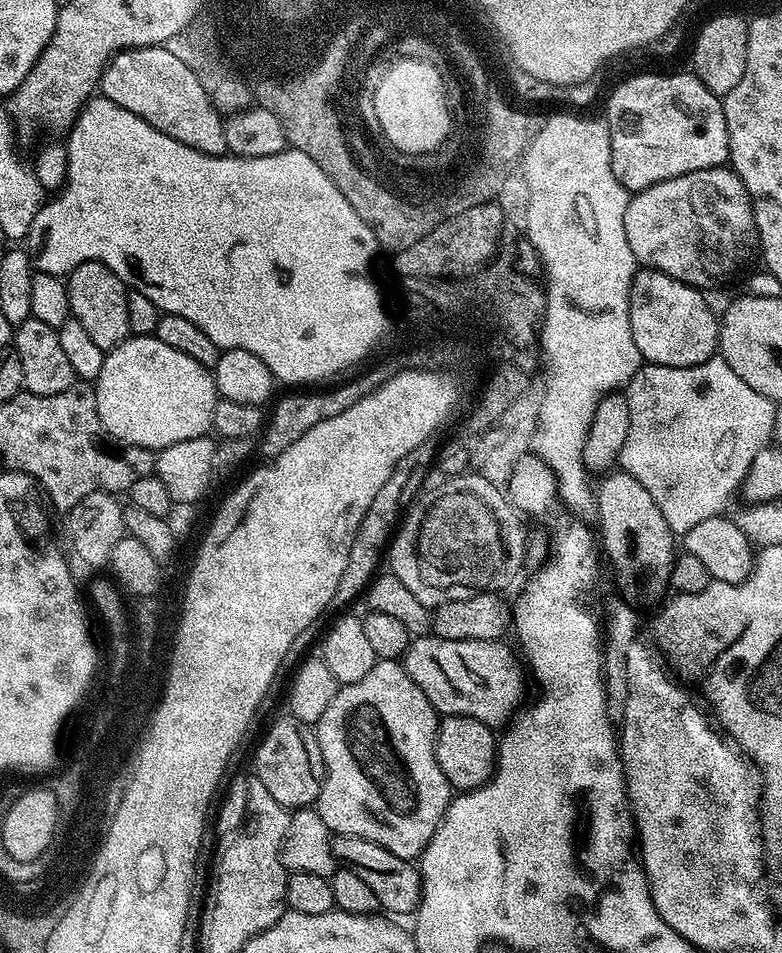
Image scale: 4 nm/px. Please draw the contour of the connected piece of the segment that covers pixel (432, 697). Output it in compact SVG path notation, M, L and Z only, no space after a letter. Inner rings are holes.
M425 634L409 643L402 663L437 713L444 716L469 716L489 726L504 726L521 707L524 684L520 681L516 660L504 642L447 640L435 634Z

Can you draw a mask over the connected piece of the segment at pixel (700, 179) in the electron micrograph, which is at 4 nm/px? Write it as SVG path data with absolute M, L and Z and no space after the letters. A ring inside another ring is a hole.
M728 166L707 168L706 170L698 170L685 176L679 176L678 178L663 180L654 186L643 188L641 192L635 193L629 199L628 205L626 206L626 242L630 242L630 250L634 250L634 258L636 259L637 265L643 266L644 268L653 268L662 274L670 274L670 278L678 278L678 282L686 282L692 288L708 290L716 285L724 286L724 283L751 258L752 248L754 252L758 244L756 219L752 213L752 200L748 197L748 191L744 189L736 173Z

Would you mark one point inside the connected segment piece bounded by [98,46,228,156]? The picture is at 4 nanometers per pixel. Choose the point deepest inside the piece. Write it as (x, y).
(160, 87)

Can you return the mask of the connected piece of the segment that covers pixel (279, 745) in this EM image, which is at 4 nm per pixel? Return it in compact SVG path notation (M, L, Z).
M291 714L274 721L256 748L254 774L283 808L295 810L315 805L324 781L324 759L315 731Z

